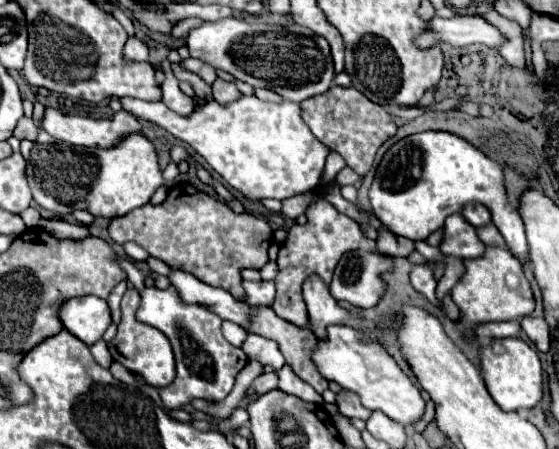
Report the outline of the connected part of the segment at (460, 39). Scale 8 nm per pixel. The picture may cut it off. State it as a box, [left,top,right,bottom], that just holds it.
[416,16,508,50]

